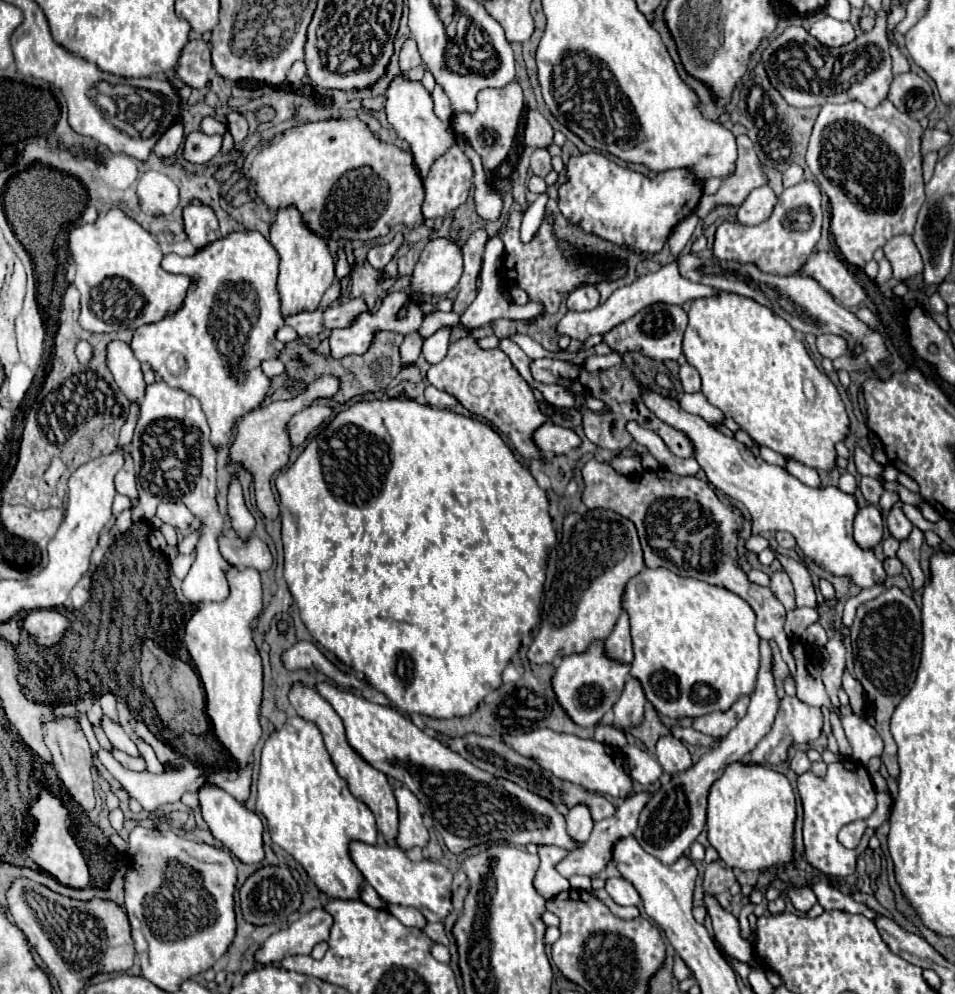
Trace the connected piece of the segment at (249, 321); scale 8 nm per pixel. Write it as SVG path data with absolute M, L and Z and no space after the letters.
M256 231L232 233L224 239L214 241L210 247L198 251L194 257L180 257L170 253L164 257L162 267L168 273L182 273L192 277L186 301L176 315L170 315L154 325L144 325L134 331L130 343L138 361L148 361L156 375L174 389L182 389L200 399L212 429L210 443L214 449L228 447L232 441L232 427L246 413L258 409L266 399L272 379L264 375L262 361L278 359L284 343L276 339L276 331L284 325L280 315L280 297L276 291L278 277L278 253L276 249Z

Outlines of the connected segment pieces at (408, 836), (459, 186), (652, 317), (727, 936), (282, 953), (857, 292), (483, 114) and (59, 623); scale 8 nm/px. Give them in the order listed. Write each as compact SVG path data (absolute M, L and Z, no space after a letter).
M396 787L394 795L398 801L398 811L400 811L400 833L396 837L398 847L404 851L412 847L426 847L428 829L422 823L420 803L416 795L408 787Z
M454 145L446 155L436 159L428 177L424 179L426 199L422 213L426 219L448 217L468 197L472 185L472 163Z
M654 303L650 307L644 307L638 311L632 319L624 321L622 325L614 327L612 331L602 335L602 341L616 353L624 355L628 351L638 351L654 361L678 361L682 355L682 335L688 325L686 311L680 305L666 305L666 303Z
M706 897L706 909L708 909L708 915L712 919L714 939L720 943L720 949L728 957L742 961L742 963L748 963L754 957L752 945L746 939L742 939L738 919L732 913L724 911L714 897Z
M322 909L298 917L286 929L270 935L254 953L256 965L274 965L288 955L308 955L312 947L328 939L332 917Z
M814 253L804 265L804 275L814 277L844 307L858 307L866 299L864 289L834 253Z
M512 81L504 89L484 89L484 91L480 91L478 113L456 117L452 121L452 129L454 129L456 135L466 137L472 143L472 147L480 153L482 167L486 171L494 171L498 165L502 165L502 161L508 157L508 153L514 145L518 123L520 123L520 117L522 117L522 109L524 109L522 87L516 81Z
M38 609L24 617L22 627L40 649L50 649L62 641L64 633L70 627L70 621L54 609Z

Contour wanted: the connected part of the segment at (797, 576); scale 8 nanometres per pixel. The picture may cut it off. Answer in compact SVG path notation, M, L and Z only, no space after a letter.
M776 555L776 557L780 559L784 571L792 579L792 585L794 585L794 591L796 591L796 605L798 607L816 607L814 585L812 585L808 569L802 563L798 563L790 557L784 557L784 555Z

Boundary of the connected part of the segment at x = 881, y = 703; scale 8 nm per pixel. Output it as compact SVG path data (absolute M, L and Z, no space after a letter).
M890 587L876 599L858 607L856 619L852 623L854 675L866 691L864 715L866 721L880 733L884 741L884 753L880 757L892 777L898 777L898 757L896 743L890 735L888 723L900 699L914 685L916 669L920 663L920 647L922 647L920 607L914 603L912 597L902 593L898 587Z

